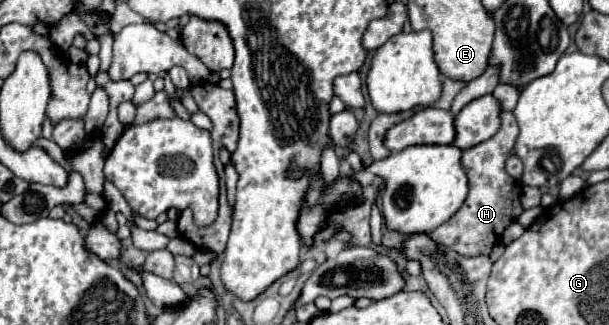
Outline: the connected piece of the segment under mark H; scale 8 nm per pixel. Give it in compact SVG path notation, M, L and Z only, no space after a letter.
M502 112L502 126L500 126L500 130L490 140L486 140L486 142L482 142L482 144L478 144L478 146L462 152L460 162L462 162L462 168L464 168L464 172L468 176L468 198L462 204L462 208L448 222L444 222L442 226L438 226L430 234L430 238L434 242L454 244L454 250L458 250L460 254L466 252L466 256L490 254L492 246L498 242L498 238L502 236L502 232L522 214L522 206L520 206L520 190L522 190L522 186L516 180L512 180L508 176L508 172L504 170L504 164L506 164L508 156L512 154L512 148L516 144L516 138L518 138L518 124L516 124L514 114L512 112Z

